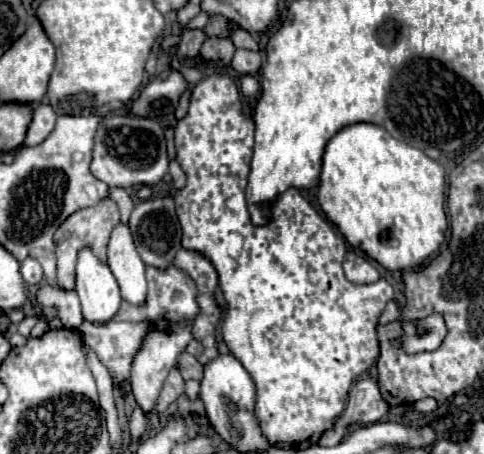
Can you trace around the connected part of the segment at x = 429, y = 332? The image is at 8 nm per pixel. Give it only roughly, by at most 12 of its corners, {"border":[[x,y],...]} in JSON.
{"border":[[439,314],[403,322],[403,350],[439,348],[447,328]]}

